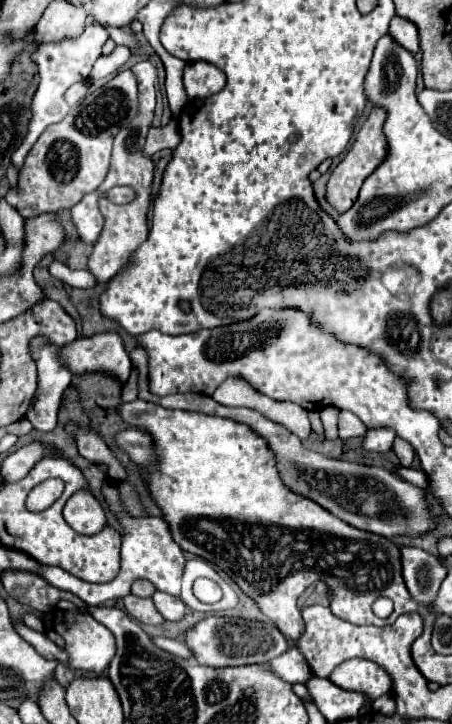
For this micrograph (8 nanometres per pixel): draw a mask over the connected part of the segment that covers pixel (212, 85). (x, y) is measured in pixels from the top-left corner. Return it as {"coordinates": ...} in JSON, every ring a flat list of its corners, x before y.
{"coordinates":[[209,63,209,95,223,89,223,85,225,85,225,75,221,73,221,69]]}

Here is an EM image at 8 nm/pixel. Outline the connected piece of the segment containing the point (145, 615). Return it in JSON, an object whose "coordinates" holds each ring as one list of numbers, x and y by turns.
{"coordinates":[[127,595,127,597,123,599,123,603,125,603,127,613,129,613,133,619,137,619,139,623,159,625,159,623,165,621,165,619,159,615,159,611,155,609,155,605,153,605,151,599,139,599,139,597,135,597,135,595]]}

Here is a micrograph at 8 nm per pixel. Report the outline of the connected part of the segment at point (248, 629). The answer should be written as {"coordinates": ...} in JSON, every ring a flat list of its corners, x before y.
{"coordinates":[[205,617,197,625,183,633,183,643,191,651,191,659,199,665,229,667,229,665,253,665,267,663,277,655,287,651,287,641,273,623,259,623,247,619,227,619,227,617]]}

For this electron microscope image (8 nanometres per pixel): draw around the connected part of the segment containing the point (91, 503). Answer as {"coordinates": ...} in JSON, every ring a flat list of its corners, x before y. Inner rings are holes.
{"coordinates":[[79,491,68,499,63,516,69,527,81,535,95,535,103,529,103,523,107,523,105,513,91,491]]}

